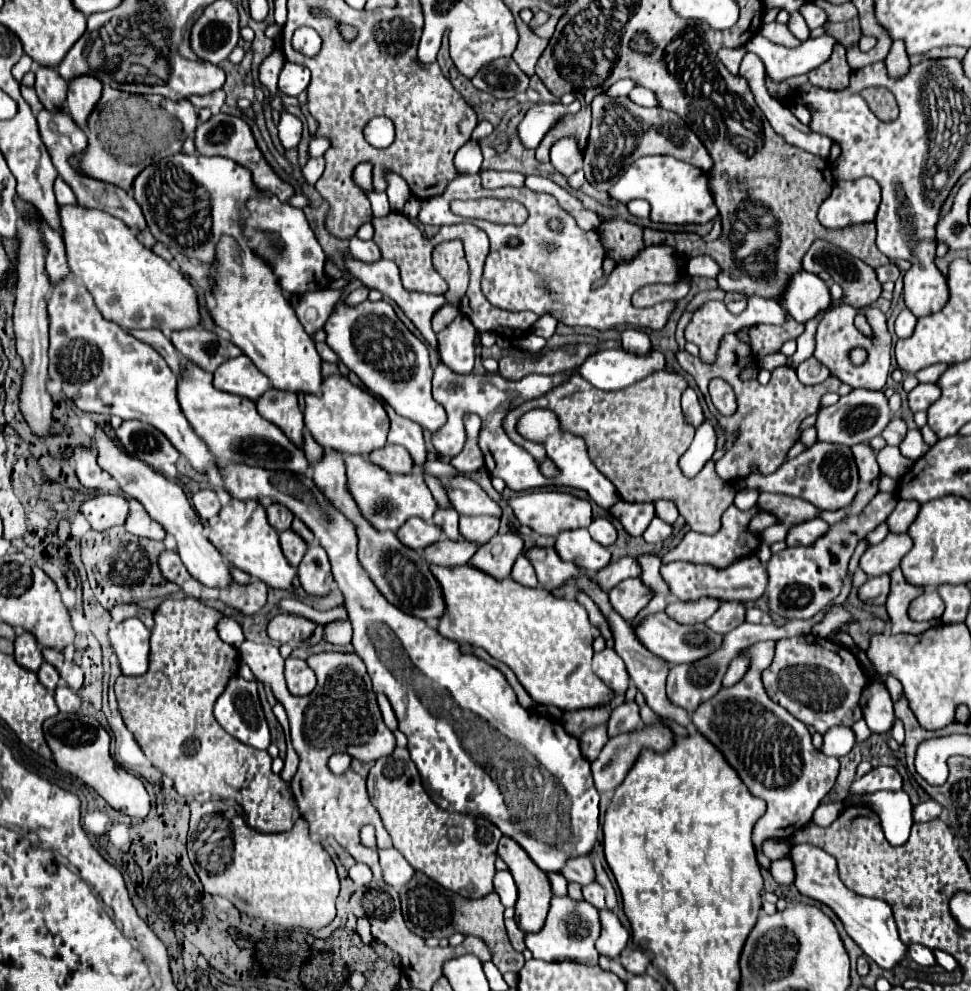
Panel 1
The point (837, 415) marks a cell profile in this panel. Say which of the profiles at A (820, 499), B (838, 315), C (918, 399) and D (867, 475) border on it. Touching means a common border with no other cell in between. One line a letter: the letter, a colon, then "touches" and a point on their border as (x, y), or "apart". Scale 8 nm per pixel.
A: touches (833, 442)
B: touches (867, 388)
C: apart
D: touches (859, 443)

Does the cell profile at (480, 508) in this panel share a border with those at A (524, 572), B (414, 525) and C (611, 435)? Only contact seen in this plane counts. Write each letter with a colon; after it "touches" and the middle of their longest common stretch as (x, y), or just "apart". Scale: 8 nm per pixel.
A: apart
B: apart
C: apart

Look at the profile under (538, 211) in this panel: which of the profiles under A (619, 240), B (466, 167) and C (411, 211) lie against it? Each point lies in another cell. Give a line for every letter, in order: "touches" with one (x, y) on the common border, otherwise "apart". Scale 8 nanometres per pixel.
A: touches (602, 242)
B: touches (467, 175)
C: touches (419, 211)

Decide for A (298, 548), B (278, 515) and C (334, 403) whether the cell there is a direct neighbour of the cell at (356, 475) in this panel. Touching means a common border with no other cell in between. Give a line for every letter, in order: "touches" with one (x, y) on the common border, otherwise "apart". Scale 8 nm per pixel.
A: apart
B: apart
C: touches (356, 454)

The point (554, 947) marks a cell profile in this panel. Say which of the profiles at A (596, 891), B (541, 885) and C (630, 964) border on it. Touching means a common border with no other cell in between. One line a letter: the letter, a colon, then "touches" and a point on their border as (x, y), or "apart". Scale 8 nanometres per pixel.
A: touches (591, 905)
B: touches (544, 920)
C: apart

